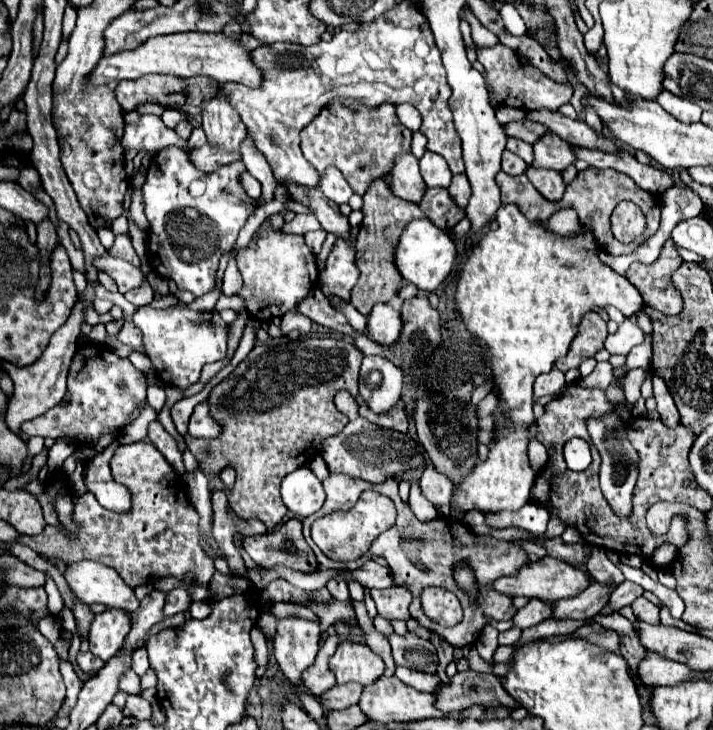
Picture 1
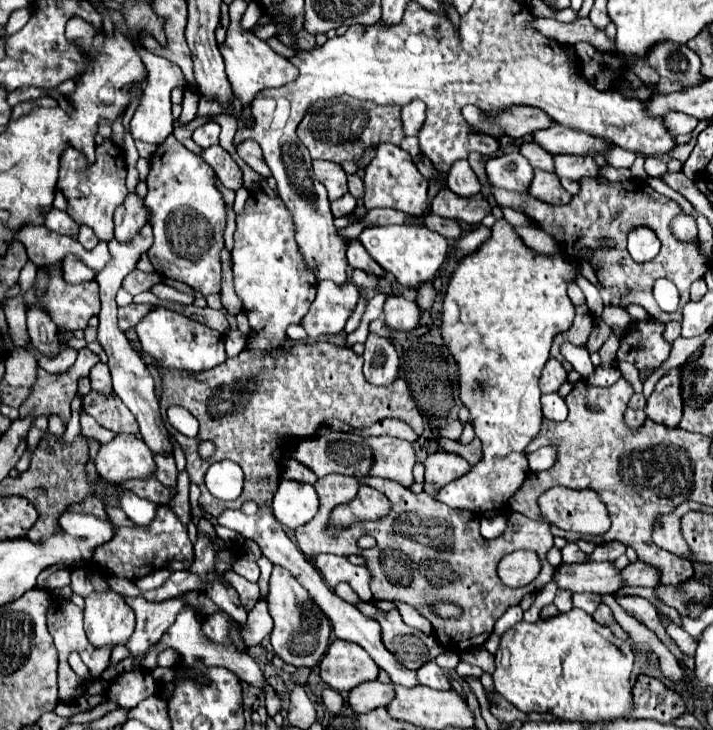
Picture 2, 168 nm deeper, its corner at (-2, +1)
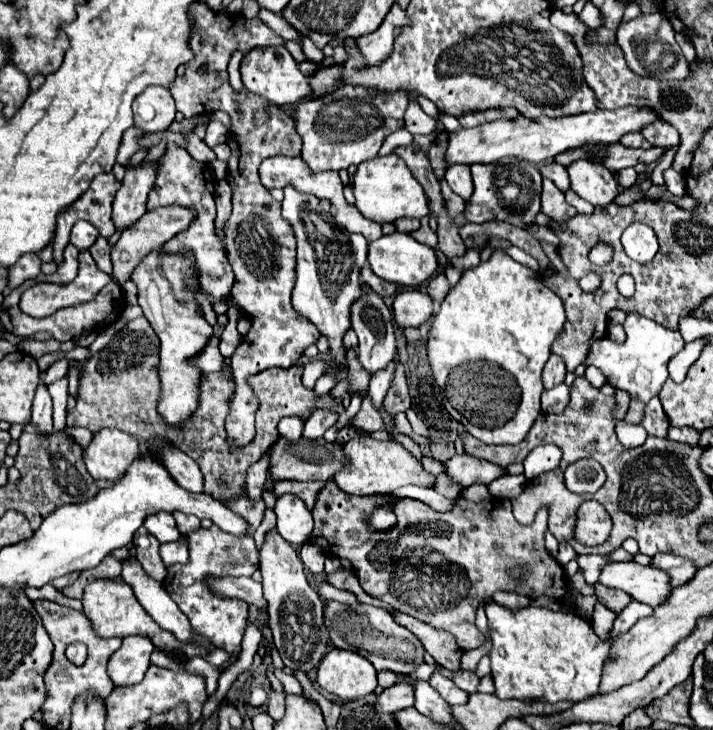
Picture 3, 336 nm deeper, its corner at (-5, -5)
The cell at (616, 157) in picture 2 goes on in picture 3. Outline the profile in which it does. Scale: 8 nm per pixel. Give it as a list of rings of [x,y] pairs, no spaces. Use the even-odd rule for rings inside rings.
[[[632,167],[618,171],[618,183],[620,183],[622,187],[632,187],[632,185],[636,183],[636,179],[638,179],[638,175],[636,175],[636,171],[634,171]]]

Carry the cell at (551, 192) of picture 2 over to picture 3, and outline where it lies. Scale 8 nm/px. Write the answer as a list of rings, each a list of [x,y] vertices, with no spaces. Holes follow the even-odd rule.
[[[544,179],[542,213],[546,213],[550,219],[554,219],[558,223],[566,223],[568,219],[572,219],[576,215],[576,209],[566,203],[564,193],[550,179]]]

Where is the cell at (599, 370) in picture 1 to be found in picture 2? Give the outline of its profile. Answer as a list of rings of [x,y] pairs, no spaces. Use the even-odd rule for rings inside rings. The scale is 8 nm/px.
[[[609,337],[603,347],[599,349],[599,357],[601,357],[601,363],[613,363],[615,361],[615,355],[617,355],[617,349],[619,349],[619,341],[617,337]]]

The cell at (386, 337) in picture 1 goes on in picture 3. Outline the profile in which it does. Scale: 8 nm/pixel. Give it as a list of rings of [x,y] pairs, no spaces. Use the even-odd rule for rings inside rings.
[[[406,289],[396,295],[392,311],[400,327],[420,327],[434,315],[434,301],[420,289]]]

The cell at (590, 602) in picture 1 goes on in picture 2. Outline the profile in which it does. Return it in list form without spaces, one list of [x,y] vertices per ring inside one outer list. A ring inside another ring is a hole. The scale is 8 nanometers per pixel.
[[[643,561],[627,565],[623,571],[619,571],[619,575],[623,577],[623,587],[657,587],[657,571]]]

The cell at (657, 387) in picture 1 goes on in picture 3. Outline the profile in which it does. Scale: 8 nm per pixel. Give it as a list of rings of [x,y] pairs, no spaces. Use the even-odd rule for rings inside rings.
[[[650,399],[646,403],[646,409],[644,409],[644,417],[642,417],[642,427],[648,431],[648,435],[654,435],[654,437],[664,437],[668,433],[668,421],[666,421],[666,415],[664,415],[664,409],[660,407],[660,399]]]

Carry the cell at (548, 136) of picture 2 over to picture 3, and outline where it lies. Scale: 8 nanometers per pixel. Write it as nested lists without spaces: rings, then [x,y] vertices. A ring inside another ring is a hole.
[[[610,143],[604,145],[606,159],[602,161],[604,167],[610,171],[620,171],[624,167],[636,167],[638,163],[654,163],[664,155],[664,147],[650,147],[650,149],[626,149],[620,143]]]

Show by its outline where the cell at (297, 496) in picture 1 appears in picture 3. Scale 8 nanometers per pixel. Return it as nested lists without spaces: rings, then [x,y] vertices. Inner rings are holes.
[[[282,495],[278,497],[274,511],[278,517],[276,529],[288,543],[302,545],[308,541],[314,521],[304,501],[300,501],[296,495]]]

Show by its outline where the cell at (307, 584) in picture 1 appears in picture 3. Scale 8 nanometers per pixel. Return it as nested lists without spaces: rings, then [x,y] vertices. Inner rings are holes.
[[[140,635],[124,639],[122,647],[108,661],[108,677],[114,687],[130,687],[144,679],[146,669],[150,667],[150,653],[154,645],[150,639]]]

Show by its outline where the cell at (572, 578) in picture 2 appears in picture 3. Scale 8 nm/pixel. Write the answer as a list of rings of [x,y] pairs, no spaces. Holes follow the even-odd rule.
[[[610,563],[600,573],[600,583],[626,591],[632,599],[658,607],[672,595],[670,575],[658,567],[644,567],[640,563]]]

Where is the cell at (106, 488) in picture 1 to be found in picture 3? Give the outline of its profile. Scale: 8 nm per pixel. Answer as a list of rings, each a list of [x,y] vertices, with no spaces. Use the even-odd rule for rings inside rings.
[[[160,511],[160,515],[150,515],[146,521],[144,521],[144,527],[160,541],[160,543],[172,543],[172,541],[178,541],[182,535],[174,523],[174,517]]]

